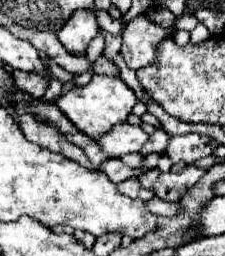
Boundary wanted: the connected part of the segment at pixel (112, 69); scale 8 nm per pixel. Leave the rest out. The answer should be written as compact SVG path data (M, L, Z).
M104 55L98 61L94 61L90 67L94 69L94 73L100 73L100 75L120 75L118 67L110 59L106 59Z

